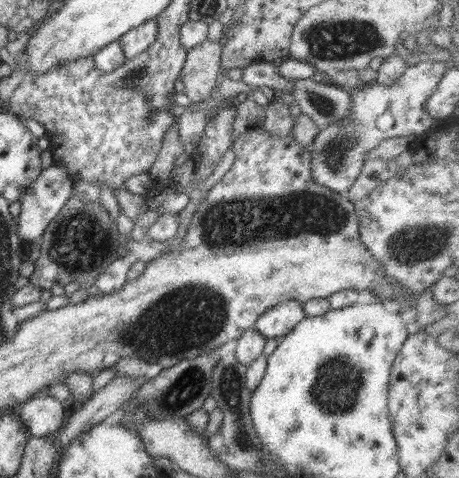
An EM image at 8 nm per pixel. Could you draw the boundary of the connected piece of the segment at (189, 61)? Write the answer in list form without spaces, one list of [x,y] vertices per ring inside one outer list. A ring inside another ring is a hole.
[[[209,39],[186,50],[186,63],[179,79],[184,83],[185,94],[194,103],[204,103],[217,88],[221,60],[220,42]]]

